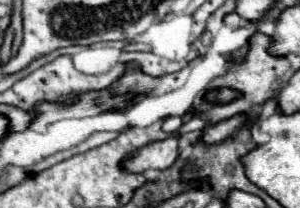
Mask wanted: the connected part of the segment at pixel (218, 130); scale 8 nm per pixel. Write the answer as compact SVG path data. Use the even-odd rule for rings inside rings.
M231 117L231 121L219 121L219 125L209 125L201 131L199 141L207 141L207 145L215 145L215 141L225 141L243 125L243 117Z

